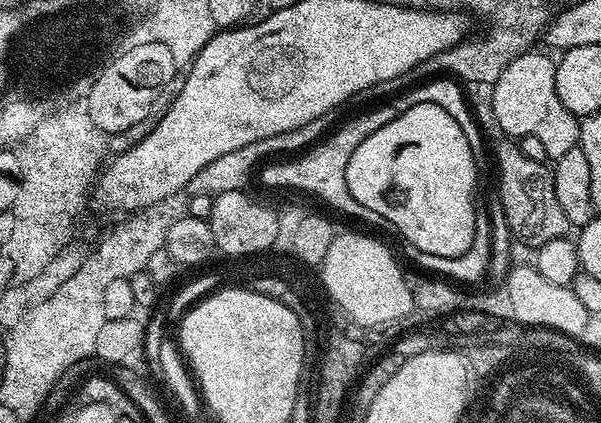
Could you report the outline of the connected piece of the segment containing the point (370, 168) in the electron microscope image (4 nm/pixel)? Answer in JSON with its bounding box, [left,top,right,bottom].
[346,104,478,256]

